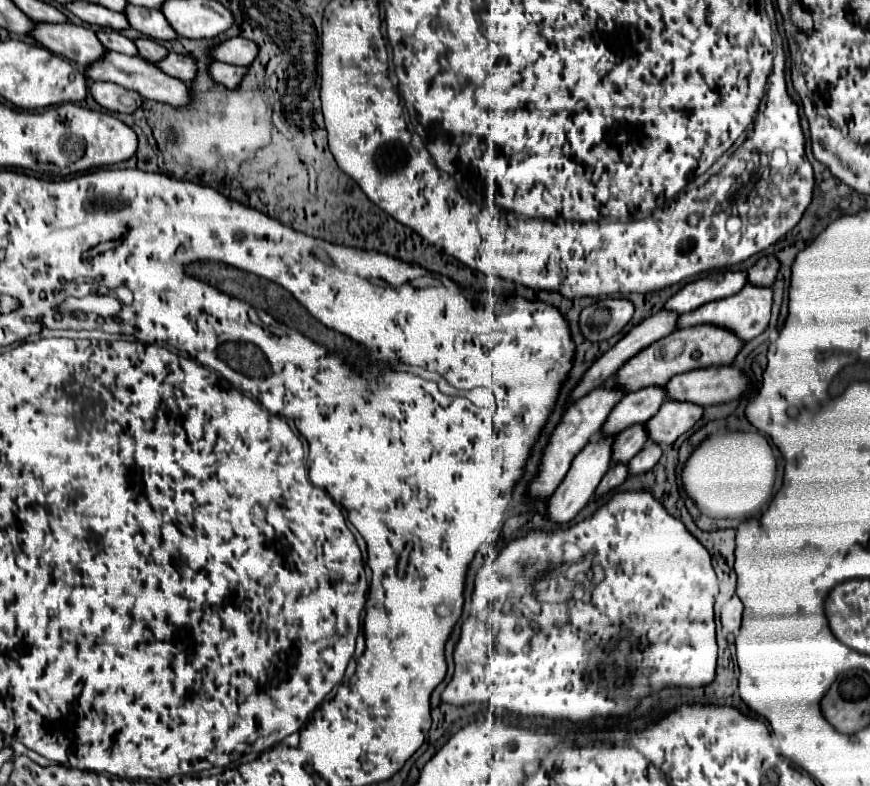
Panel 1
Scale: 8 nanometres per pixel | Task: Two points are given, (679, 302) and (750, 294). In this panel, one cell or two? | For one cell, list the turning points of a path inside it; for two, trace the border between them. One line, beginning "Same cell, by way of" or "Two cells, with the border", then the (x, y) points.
Two cells, with the border (680, 316), (694, 311), (697, 307), (702, 307), (705, 303), (735, 295), (748, 282)

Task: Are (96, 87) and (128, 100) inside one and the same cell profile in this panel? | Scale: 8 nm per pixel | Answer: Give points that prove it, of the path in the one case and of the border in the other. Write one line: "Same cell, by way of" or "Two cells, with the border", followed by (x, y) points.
Same cell, by way of (126, 97)

